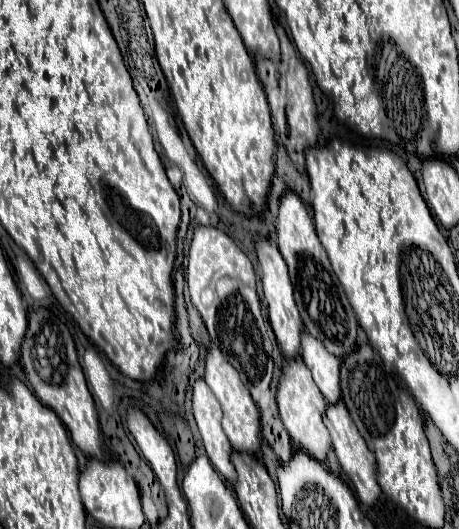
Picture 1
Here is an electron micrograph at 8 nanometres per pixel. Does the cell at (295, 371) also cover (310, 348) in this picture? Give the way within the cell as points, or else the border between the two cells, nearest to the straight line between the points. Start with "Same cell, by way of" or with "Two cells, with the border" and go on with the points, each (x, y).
Two cells, with the border (299, 355), (302, 356), (302, 362), (305, 362), (305, 365), (310, 369), (310, 374), (312, 374), (318, 390), (321, 390), (325, 398)

